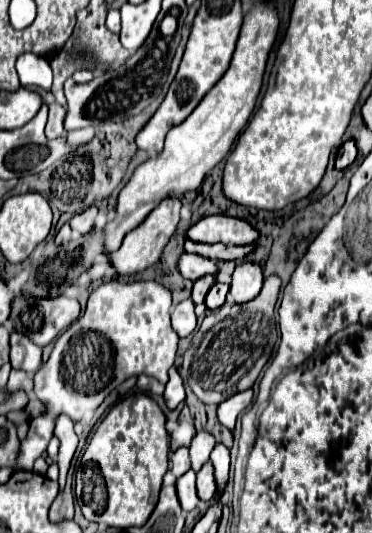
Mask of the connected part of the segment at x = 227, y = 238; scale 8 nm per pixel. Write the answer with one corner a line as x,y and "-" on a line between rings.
208,215
196,221
188,231
188,239
198,243
226,243
226,245
252,245
258,239
258,231
236,217

